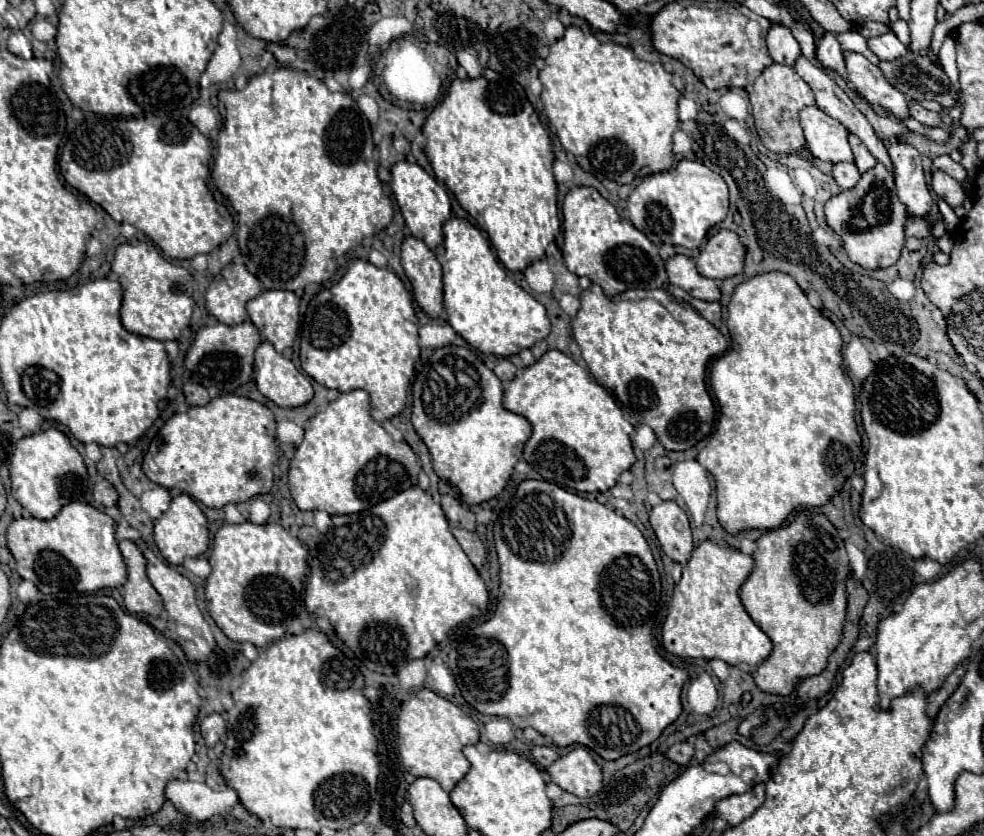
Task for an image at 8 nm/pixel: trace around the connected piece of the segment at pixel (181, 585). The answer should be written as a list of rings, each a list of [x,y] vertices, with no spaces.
[[[139,542],[139,548],[145,552],[145,558],[147,558],[147,576],[149,576],[151,584],[153,584],[153,588],[161,594],[167,616],[171,620],[167,624],[169,638],[173,638],[177,644],[181,644],[181,648],[187,652],[189,662],[195,662],[195,664],[207,662],[211,658],[213,650],[215,650],[215,638],[211,634],[211,628],[209,628],[207,620],[203,618],[201,610],[195,604],[195,588],[193,588],[193,584],[185,576],[181,576],[177,570],[163,564],[145,544]]]

